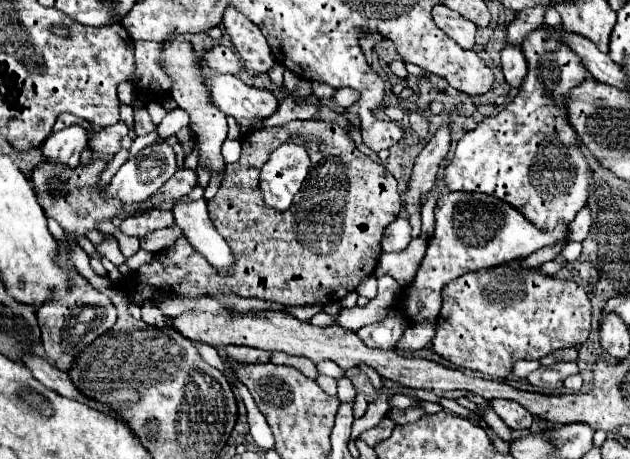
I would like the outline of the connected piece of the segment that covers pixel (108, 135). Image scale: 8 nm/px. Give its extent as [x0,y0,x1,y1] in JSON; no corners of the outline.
[90,121,128,156]

